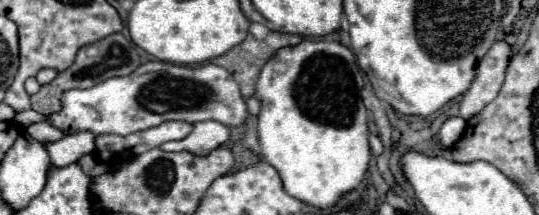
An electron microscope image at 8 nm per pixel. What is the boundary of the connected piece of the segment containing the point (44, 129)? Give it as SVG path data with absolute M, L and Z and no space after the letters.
M35 122L35 124L29 124L25 128L25 132L29 136L33 136L35 140L39 140L41 144L49 144L49 142L55 142L59 138L63 138L63 132L59 132L59 128L47 124L47 122Z

